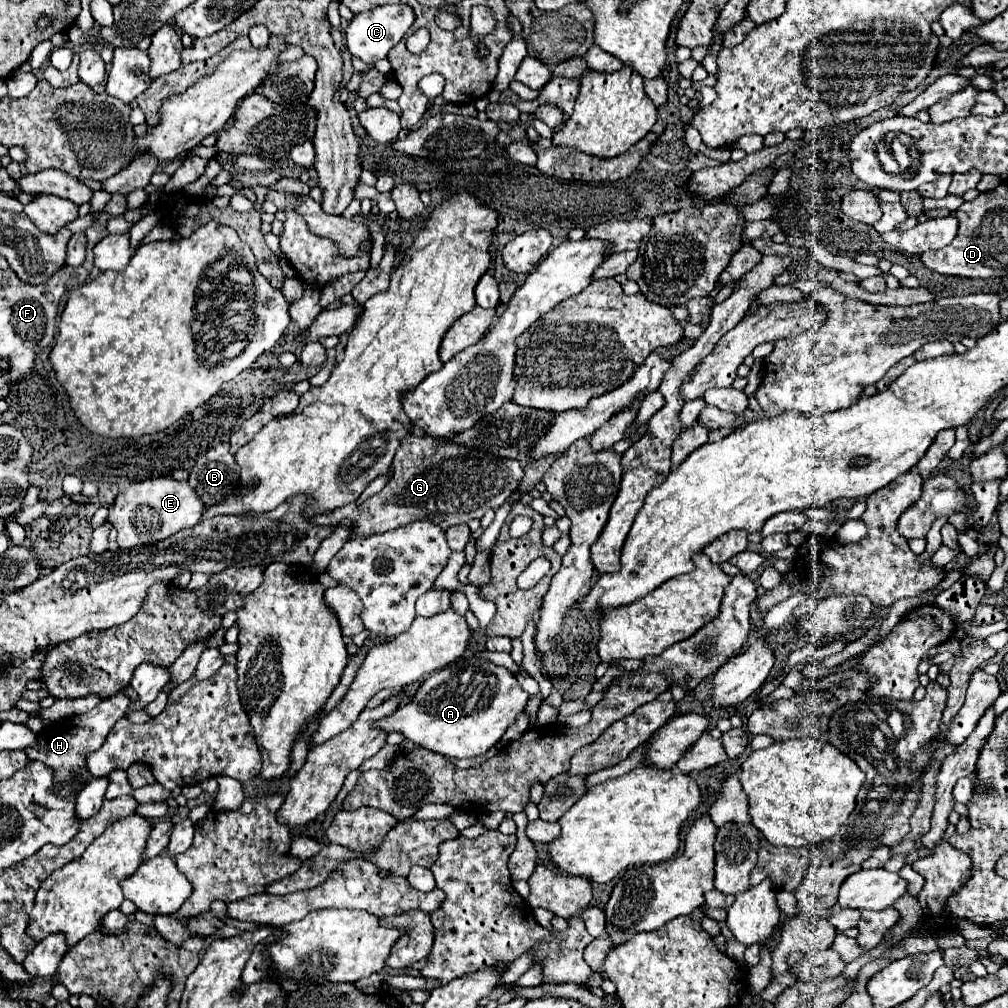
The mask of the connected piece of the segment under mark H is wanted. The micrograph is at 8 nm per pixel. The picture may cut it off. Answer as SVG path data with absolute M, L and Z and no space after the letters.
M120 691L118 695L110 697L110 699L104 699L102 703L98 703L94 709L90 709L88 713L82 713L82 715L74 715L74 717L68 717L68 719L62 719L62 721L56 721L56 723L50 723L46 725L44 731L38 733L38 745L34 747L28 747L26 753L28 757L34 761L42 761L46 763L48 767L54 769L56 773L56 781L58 783L64 783L64 795L72 793L72 791L80 791L80 787L68 787L70 779L74 773L78 773L82 777L82 783L88 783L88 779L92 777L86 767L84 767L84 759L86 759L86 753L92 753L96 749L100 749L110 733L110 729L114 727L114 723L118 719L122 719L126 715L130 707L130 697Z

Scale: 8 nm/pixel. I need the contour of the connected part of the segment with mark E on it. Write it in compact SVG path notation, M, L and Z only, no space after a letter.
M156 477L136 483L118 493L114 505L110 507L108 521L118 531L118 545L130 549L142 543L156 543L162 541L180 529L194 527L204 511L204 503L190 491L186 481L176 481L172 477Z

